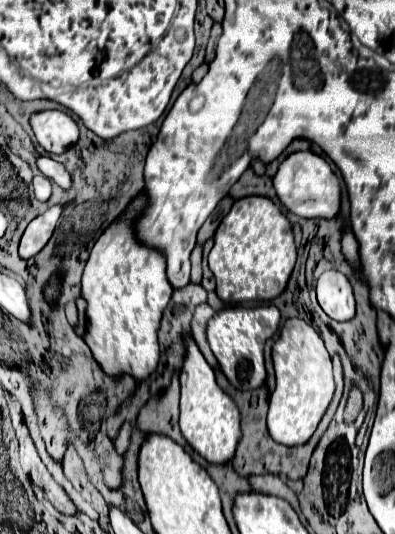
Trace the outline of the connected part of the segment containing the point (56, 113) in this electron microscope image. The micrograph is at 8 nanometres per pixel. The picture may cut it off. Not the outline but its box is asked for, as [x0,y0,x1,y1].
[30,109,80,154]

